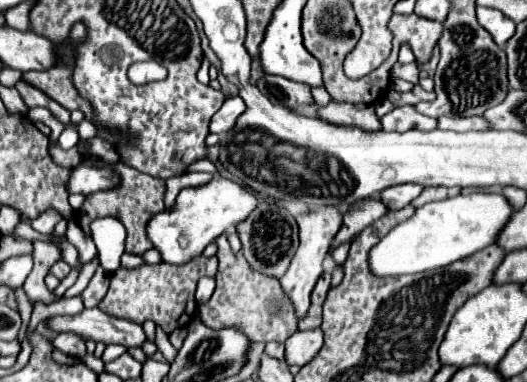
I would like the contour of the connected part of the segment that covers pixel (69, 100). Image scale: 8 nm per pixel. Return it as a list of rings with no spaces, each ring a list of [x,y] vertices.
[[[61,46],[61,56],[63,62],[61,66],[55,66],[53,70],[45,70],[45,72],[25,72],[23,80],[35,88],[39,88],[41,92],[45,92],[49,98],[53,98],[55,102],[59,102],[63,108],[67,110],[83,110],[85,116],[91,116],[89,104],[77,94],[77,90],[73,88],[71,82],[71,74],[73,74],[73,54]]]

